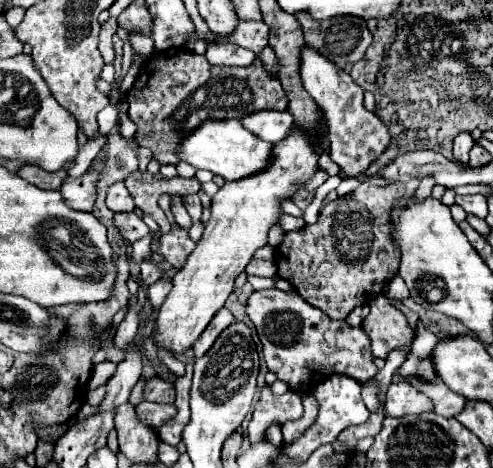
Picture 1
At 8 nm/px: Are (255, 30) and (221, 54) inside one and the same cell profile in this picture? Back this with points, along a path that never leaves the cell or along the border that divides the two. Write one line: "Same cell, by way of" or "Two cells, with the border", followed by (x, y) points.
Two cells, with the border (215, 42), (219, 44), (233, 43), (234, 45), (241, 45), (242, 47), (250, 49), (250, 51), (253, 51), (255, 54), (257, 54)

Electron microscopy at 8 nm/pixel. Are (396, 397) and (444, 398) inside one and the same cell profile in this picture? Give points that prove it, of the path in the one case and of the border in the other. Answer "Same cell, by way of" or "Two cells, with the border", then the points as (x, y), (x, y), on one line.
Two cells, with the border (392, 383), (409, 383), (418, 391), (424, 393), (424, 395), (426, 395), (426, 397), (429, 399), (429, 402), (433, 403), (433, 412)

